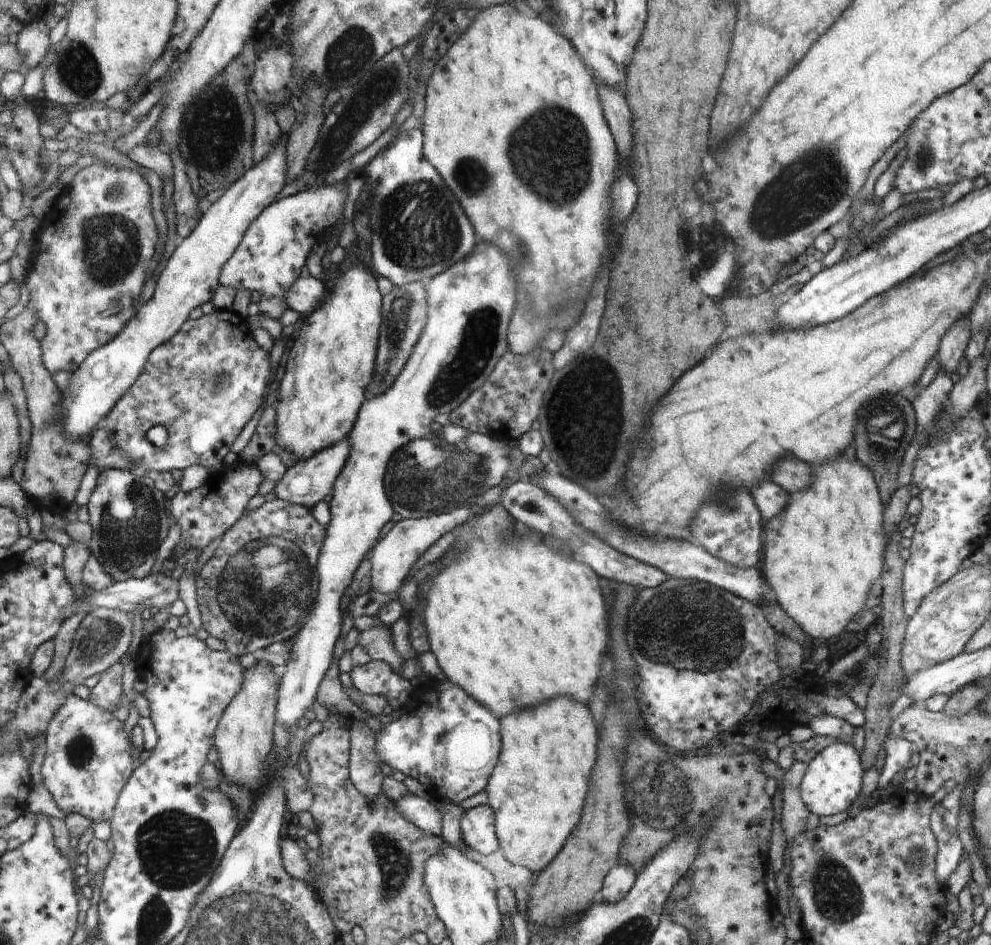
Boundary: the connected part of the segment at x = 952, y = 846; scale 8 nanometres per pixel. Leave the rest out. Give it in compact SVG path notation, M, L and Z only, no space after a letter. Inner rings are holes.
M957 784L956 788L941 802L938 802L931 811L930 823L937 843L935 874L936 879L942 884L948 882L965 853L958 831L958 816L964 790L966 788ZM935 811L938 811L938 815Z

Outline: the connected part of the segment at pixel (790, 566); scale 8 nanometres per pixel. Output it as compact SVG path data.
M844 455L825 465L814 468L813 484L806 490L794 492L785 508L765 527L766 560L762 576L771 590L772 598L790 616L794 623L812 638L834 638L844 632L846 624L862 610L874 582L884 572L887 548L886 534L882 534L881 494L876 490L873 474L857 458L848 460Z

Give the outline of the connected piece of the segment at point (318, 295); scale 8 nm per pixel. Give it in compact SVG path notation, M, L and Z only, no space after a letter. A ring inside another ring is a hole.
M315 273L308 278L300 276L285 295L285 306L299 313L312 312L312 308L324 298L324 286L316 280Z

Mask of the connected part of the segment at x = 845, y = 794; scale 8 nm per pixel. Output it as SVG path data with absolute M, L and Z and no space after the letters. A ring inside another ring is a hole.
M832 742L807 764L805 776L800 784L802 803L810 813L819 817L838 814L856 800L862 788L862 774L864 770L856 750L848 743Z

